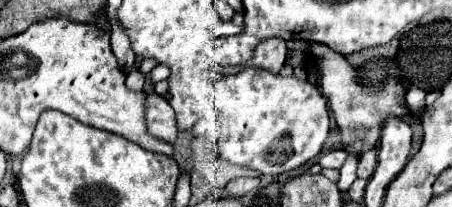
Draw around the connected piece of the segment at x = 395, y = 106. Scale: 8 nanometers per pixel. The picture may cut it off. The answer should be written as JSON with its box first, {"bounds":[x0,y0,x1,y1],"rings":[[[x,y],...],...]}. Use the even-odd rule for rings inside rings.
{"bounds":[312,44,418,154],"rings":[[[312,44],[312,56],[314,62],[318,64],[320,70],[320,86],[322,86],[322,94],[326,96],[336,124],[340,128],[342,134],[342,148],[348,152],[356,152],[356,154],[364,154],[377,144],[380,138],[378,127],[389,115],[395,114],[398,117],[418,120],[418,116],[414,116],[404,100],[404,86],[400,82],[396,82],[394,78],[388,78],[388,82],[384,82],[382,86],[364,86],[358,76],[356,70],[348,64],[348,60],[342,54],[332,52],[328,46],[322,44]]]}

